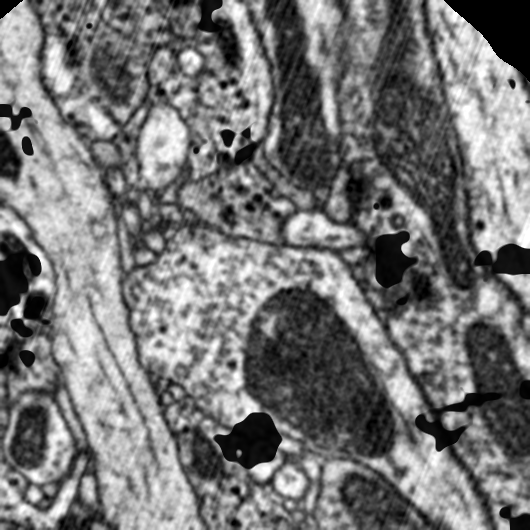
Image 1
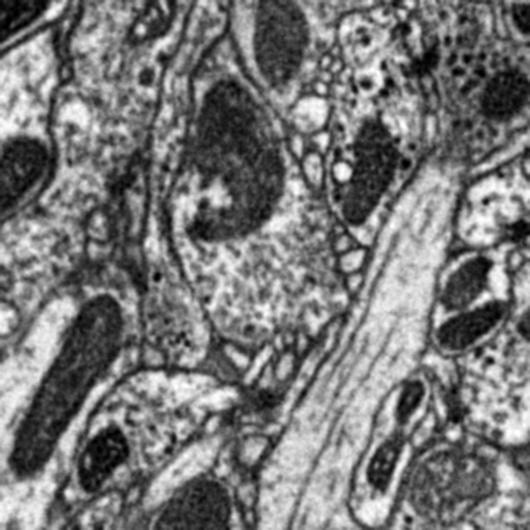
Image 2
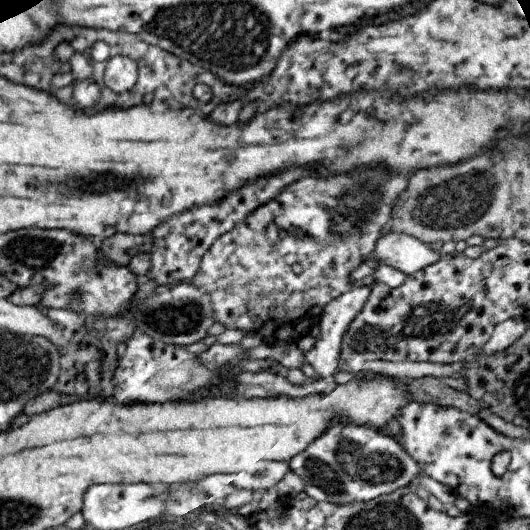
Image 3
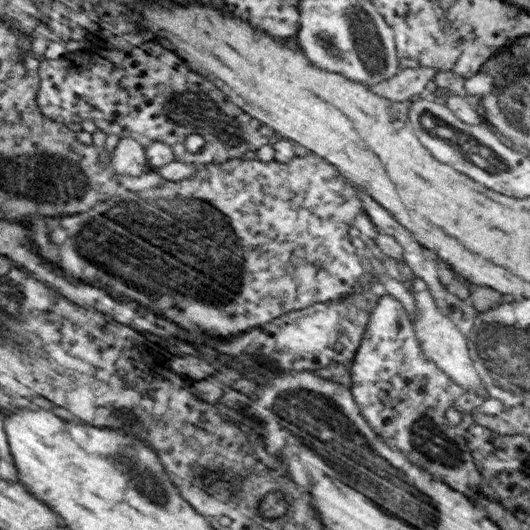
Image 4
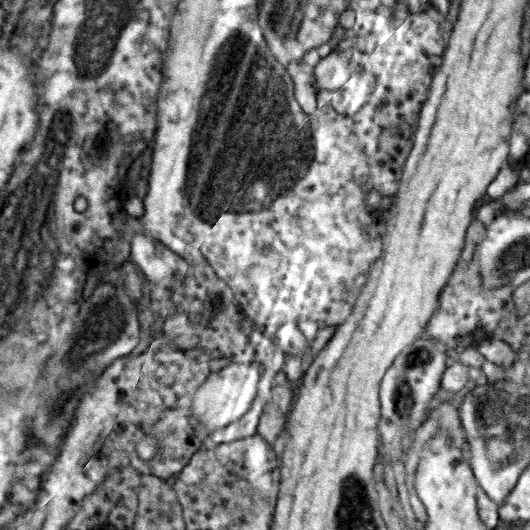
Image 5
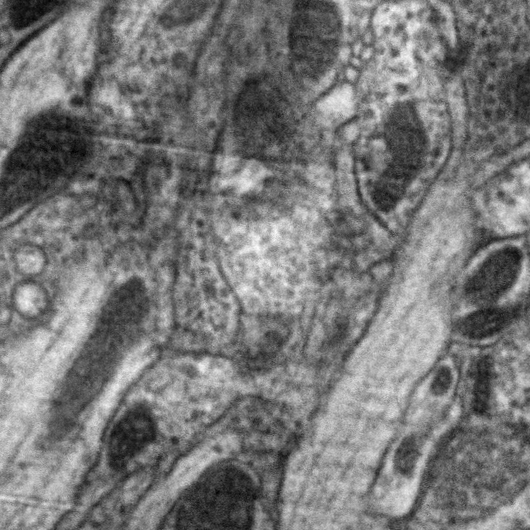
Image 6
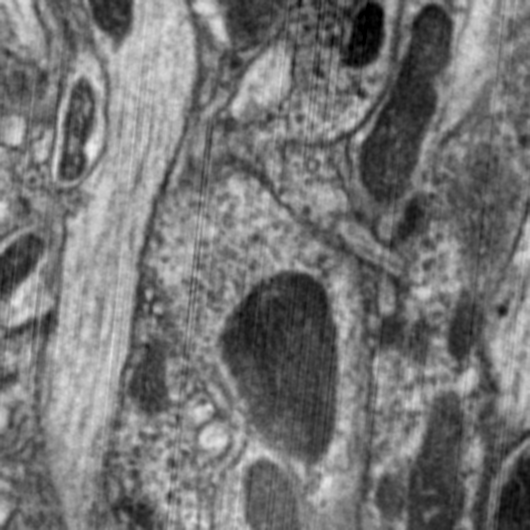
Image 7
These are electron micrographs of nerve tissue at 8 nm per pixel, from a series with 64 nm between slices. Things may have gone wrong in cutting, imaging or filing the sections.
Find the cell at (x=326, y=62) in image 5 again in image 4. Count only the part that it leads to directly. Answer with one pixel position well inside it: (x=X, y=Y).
(x=128, y=159)

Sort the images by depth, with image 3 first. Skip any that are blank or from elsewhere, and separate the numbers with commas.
3, 6, 2, 4, 7, 1, 5

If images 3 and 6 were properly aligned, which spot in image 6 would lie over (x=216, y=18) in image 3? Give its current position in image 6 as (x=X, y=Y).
(x=31, y=149)

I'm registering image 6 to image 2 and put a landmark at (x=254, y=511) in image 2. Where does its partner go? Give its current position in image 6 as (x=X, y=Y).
(x=279, y=497)

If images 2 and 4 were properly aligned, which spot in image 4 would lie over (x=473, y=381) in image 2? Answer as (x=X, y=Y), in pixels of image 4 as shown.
(x=425, y=57)

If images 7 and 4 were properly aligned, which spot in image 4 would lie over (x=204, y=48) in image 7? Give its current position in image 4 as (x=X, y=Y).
(x=489, y=293)

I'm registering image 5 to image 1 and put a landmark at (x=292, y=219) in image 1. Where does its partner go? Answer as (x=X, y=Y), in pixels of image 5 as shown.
(x=159, y=274)

